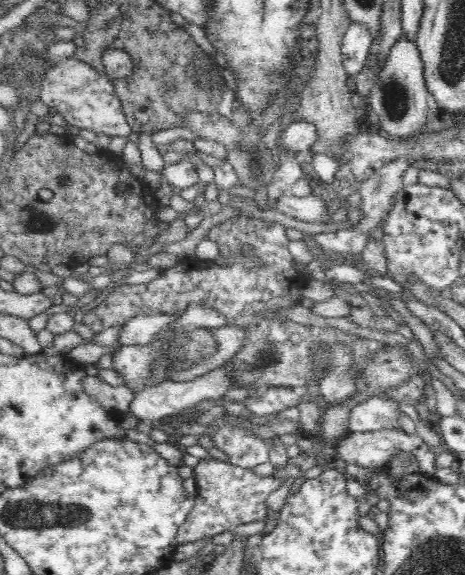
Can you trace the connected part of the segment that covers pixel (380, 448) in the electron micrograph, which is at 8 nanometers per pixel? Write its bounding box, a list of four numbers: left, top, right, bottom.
[335,429,436,478]

